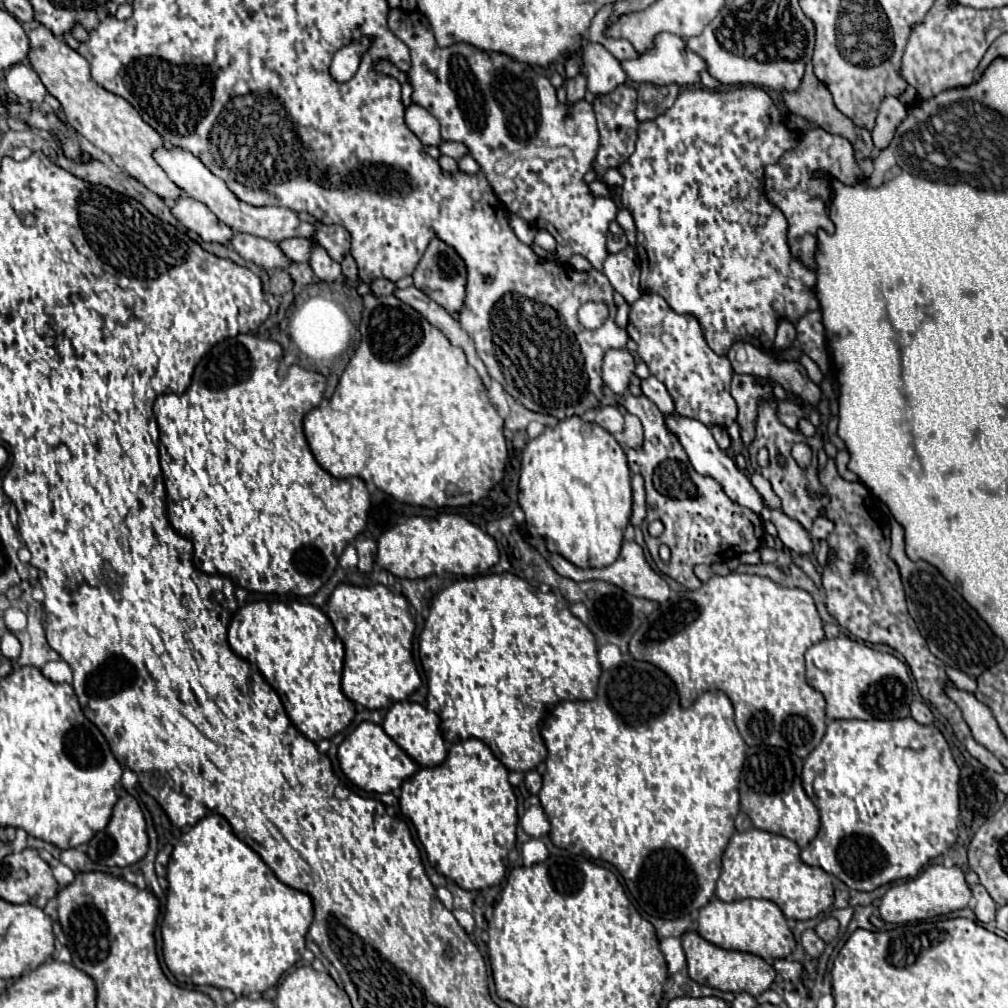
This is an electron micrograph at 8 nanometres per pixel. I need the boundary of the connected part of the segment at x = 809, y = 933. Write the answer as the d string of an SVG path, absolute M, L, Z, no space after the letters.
M806 930L802 934L802 946L804 946L806 954L812 958L820 958L820 954L824 952L824 942L816 936L814 930Z

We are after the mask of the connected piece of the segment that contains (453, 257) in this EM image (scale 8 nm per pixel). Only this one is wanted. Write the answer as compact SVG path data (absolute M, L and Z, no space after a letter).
M434 238L430 242L430 246L426 248L422 260L418 262L414 274L414 286L418 290L422 290L428 298L432 298L436 304L440 304L444 310L448 312L458 312L464 304L464 288L466 288L466 268L462 258L458 258L458 254L454 254L454 250L450 246L446 246L442 240Z

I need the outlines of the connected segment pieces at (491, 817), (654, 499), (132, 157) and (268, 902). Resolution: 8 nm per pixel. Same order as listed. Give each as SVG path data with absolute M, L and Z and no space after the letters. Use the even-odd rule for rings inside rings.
M468 738L450 748L446 760L434 768L420 768L412 778L402 784L400 810L414 824L418 838L428 854L428 862L438 874L454 880L464 890L482 890L496 886L506 876L508 852L516 844L516 796L508 782L508 770L494 758L492 750L476 740Z
M626 392L624 398L624 408L630 414L638 416L644 426L644 444L642 448L628 452L628 464L630 470L638 470L646 482L648 516L640 524L646 546L662 574L668 574L688 590L698 590L702 582L696 578L694 566L702 562L726 562L744 552L758 550L760 538L764 536L762 520L744 506L730 502L730 498L722 494L722 486L718 486L718 482L694 474L694 468L690 466L686 452L678 442L678 436L668 430L666 418L658 410L658 406L654 406L654 402L650 402L646 396L632 396L630 392ZM654 518L664 522L664 532L656 538L650 536L646 530L648 522ZM660 544L668 544L672 550L672 558L668 564L664 564L658 556Z
M38 26L30 32L30 46L32 52L28 58L32 68L42 78L46 90L64 106L68 124L90 144L108 154L116 166L144 184L150 192L176 202L182 196L182 190L166 176L166 172L156 164L152 156L154 150L164 148L164 138L142 120L136 108L122 96L112 94L96 84L90 76L90 64L64 40L56 38L46 26Z
M208 814L192 830L182 834L166 870L166 912L160 924L162 954L168 970L178 982L214 986L220 990L228 988L236 996L250 996L272 988L280 976L300 960L306 948L306 932L312 922L310 896L282 884L262 858L236 838L226 818Z

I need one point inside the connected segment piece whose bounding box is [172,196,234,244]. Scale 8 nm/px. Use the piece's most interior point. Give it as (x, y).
(196, 216)

